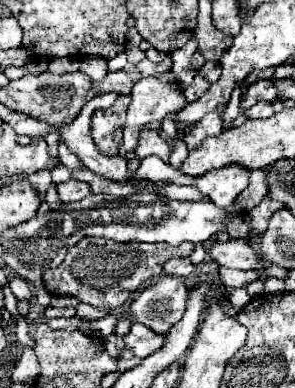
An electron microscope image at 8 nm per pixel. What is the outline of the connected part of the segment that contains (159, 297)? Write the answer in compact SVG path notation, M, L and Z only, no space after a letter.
M162 277L130 303L130 313L134 315L134 321L156 333L166 333L178 319L182 319L186 295L188 287L182 277Z

